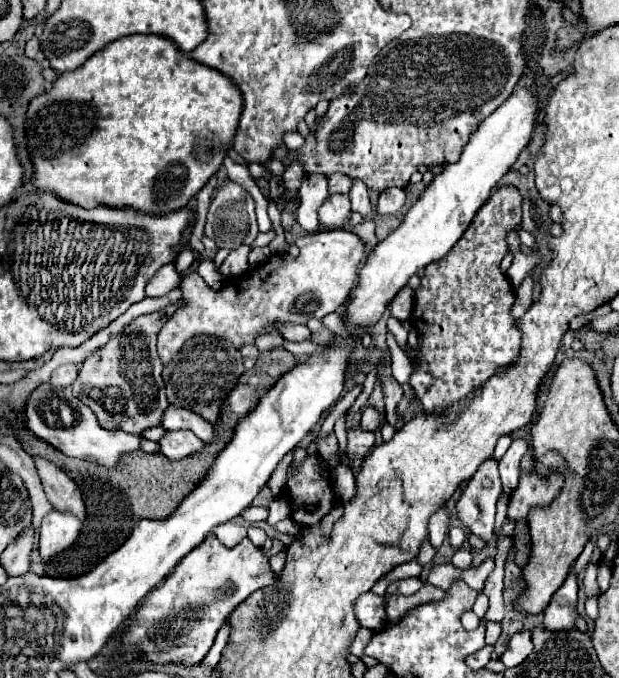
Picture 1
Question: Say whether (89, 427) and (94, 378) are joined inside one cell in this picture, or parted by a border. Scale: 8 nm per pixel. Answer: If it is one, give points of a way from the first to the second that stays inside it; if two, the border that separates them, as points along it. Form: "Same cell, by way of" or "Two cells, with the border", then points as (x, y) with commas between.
Two cells, with the border (73, 394), (80, 400), (80, 403), (84, 403), (85, 406), (88, 406), (93, 411), (93, 414), (95, 414), (100, 425), (105, 430), (117, 431)

